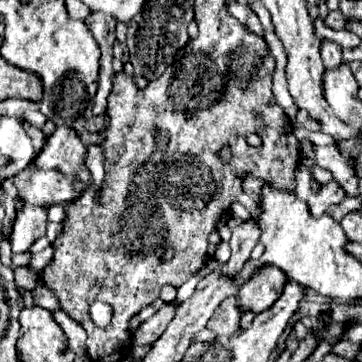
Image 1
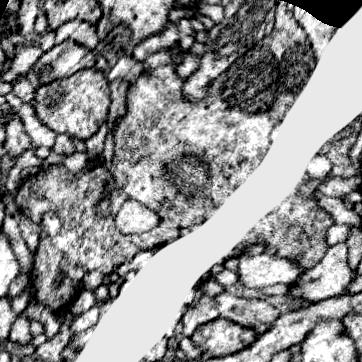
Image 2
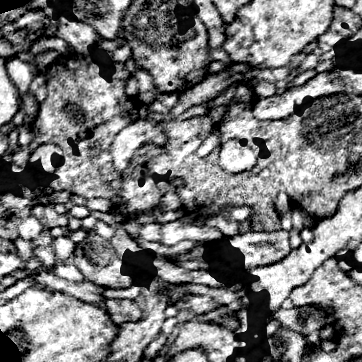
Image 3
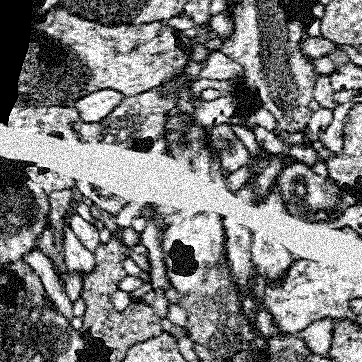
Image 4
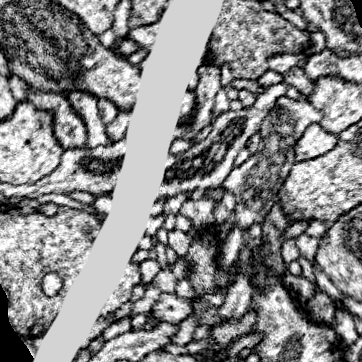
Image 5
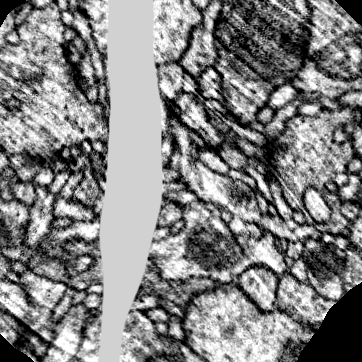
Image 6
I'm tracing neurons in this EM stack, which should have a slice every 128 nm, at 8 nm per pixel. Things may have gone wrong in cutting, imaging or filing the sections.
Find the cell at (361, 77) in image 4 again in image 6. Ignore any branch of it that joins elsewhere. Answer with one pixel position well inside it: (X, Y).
(43, 204)

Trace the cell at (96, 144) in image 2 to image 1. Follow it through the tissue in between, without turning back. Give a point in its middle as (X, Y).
(94, 161)

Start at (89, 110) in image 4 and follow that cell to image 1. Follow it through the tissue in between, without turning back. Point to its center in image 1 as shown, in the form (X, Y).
(257, 294)

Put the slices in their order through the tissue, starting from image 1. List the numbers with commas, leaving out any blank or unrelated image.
1, 2, 3, 6, 5, 4

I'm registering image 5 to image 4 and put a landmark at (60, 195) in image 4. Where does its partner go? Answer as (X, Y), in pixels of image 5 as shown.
(318, 65)

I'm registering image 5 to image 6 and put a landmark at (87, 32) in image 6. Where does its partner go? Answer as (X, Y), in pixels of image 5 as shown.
(9, 188)

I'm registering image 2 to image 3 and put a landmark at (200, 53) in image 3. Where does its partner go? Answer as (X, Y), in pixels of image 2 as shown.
(92, 90)

